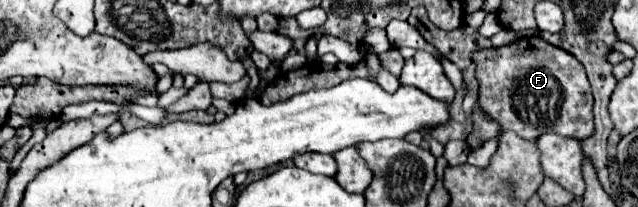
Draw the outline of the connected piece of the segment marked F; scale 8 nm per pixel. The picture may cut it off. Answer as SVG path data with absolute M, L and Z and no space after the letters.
M540 36L518 38L500 48L472 52L476 80L480 84L480 106L504 130L514 130L520 138L534 140L546 132L584 140L592 136L592 90L582 72L582 64L570 52L548 44Z

